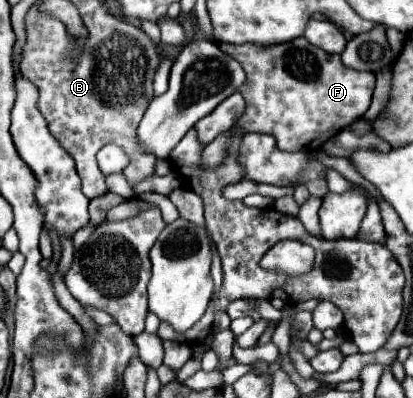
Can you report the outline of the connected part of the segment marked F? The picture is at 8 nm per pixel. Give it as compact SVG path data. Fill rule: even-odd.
M304 37L282 45L268 45L266 49L258 49L256 45L218 45L246 71L246 81L238 89L244 95L246 109L234 127L204 147L200 163L206 169L214 169L226 159L234 133L268 133L276 139L278 149L314 153L370 107L376 75L342 65L340 55L324 53Z

